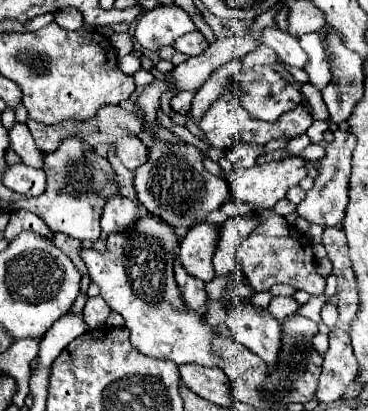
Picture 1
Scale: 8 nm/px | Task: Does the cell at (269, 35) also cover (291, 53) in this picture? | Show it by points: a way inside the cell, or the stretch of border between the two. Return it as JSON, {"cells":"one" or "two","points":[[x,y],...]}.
{"cells":"one","points":[[284,41]]}

